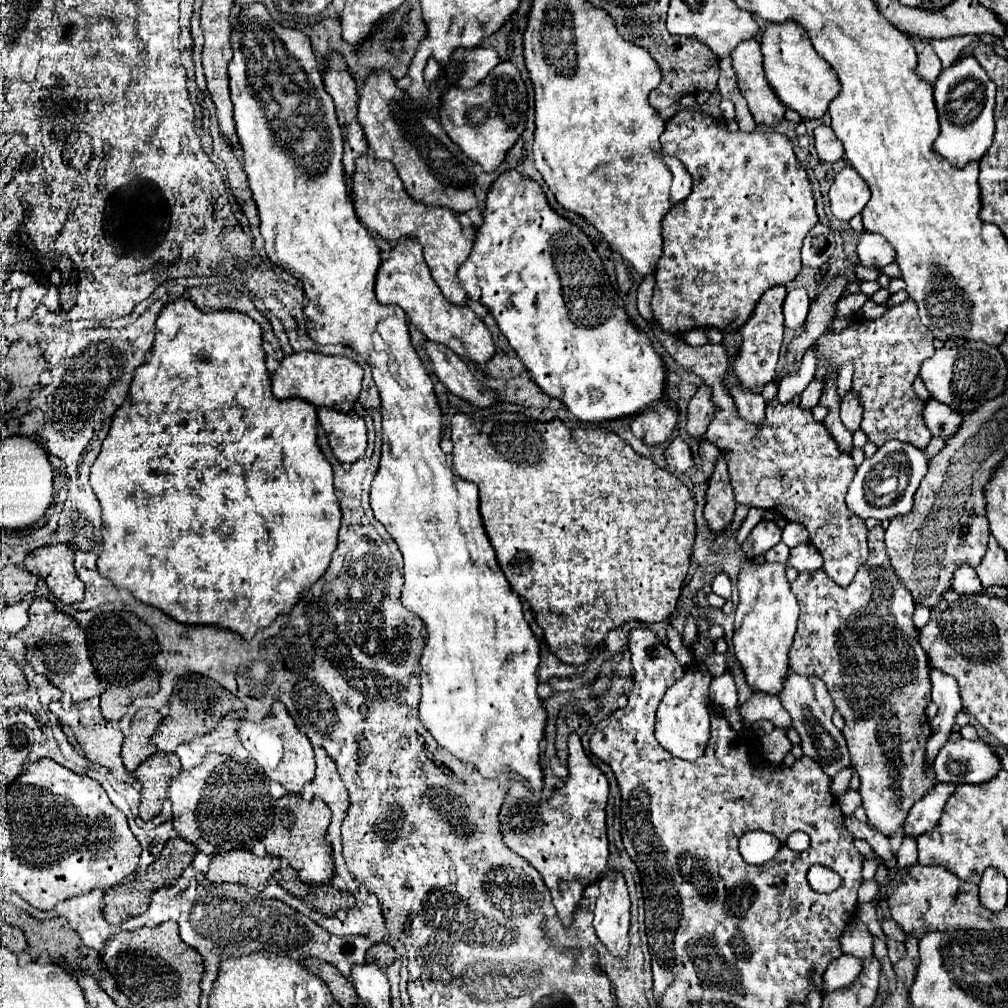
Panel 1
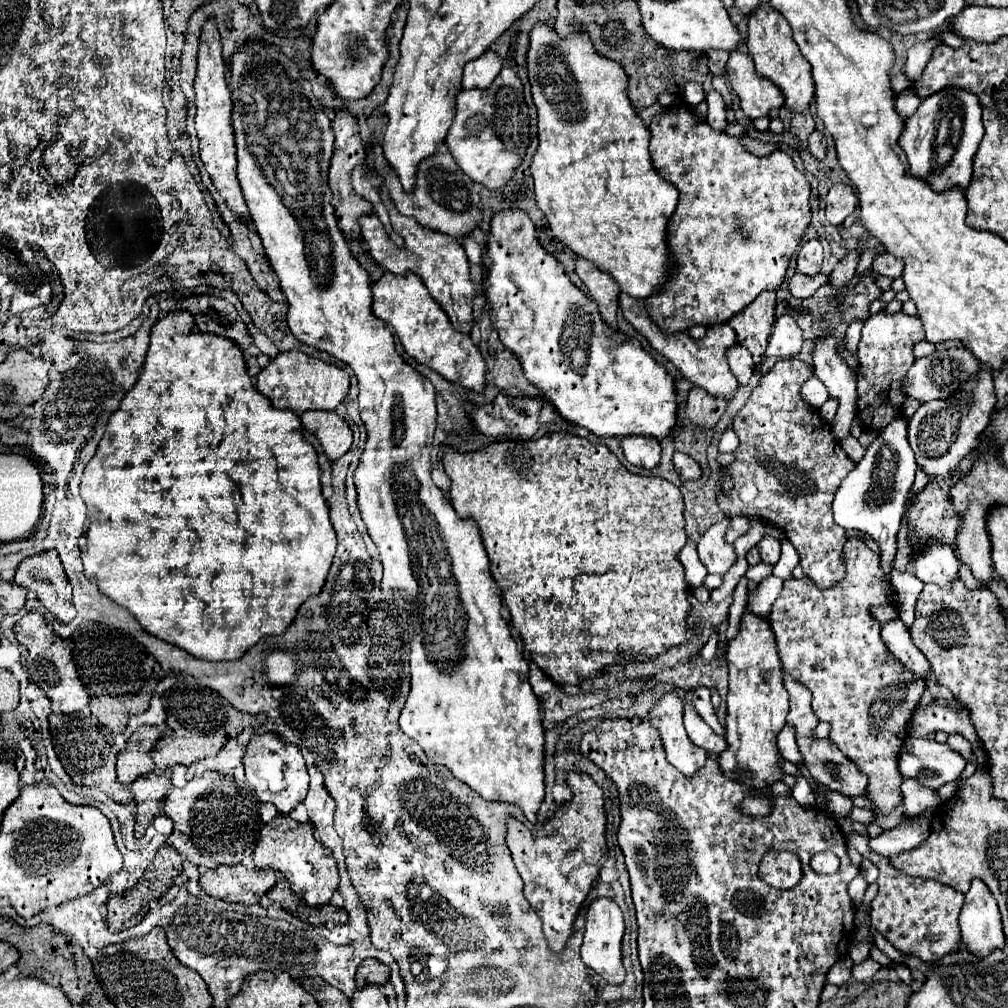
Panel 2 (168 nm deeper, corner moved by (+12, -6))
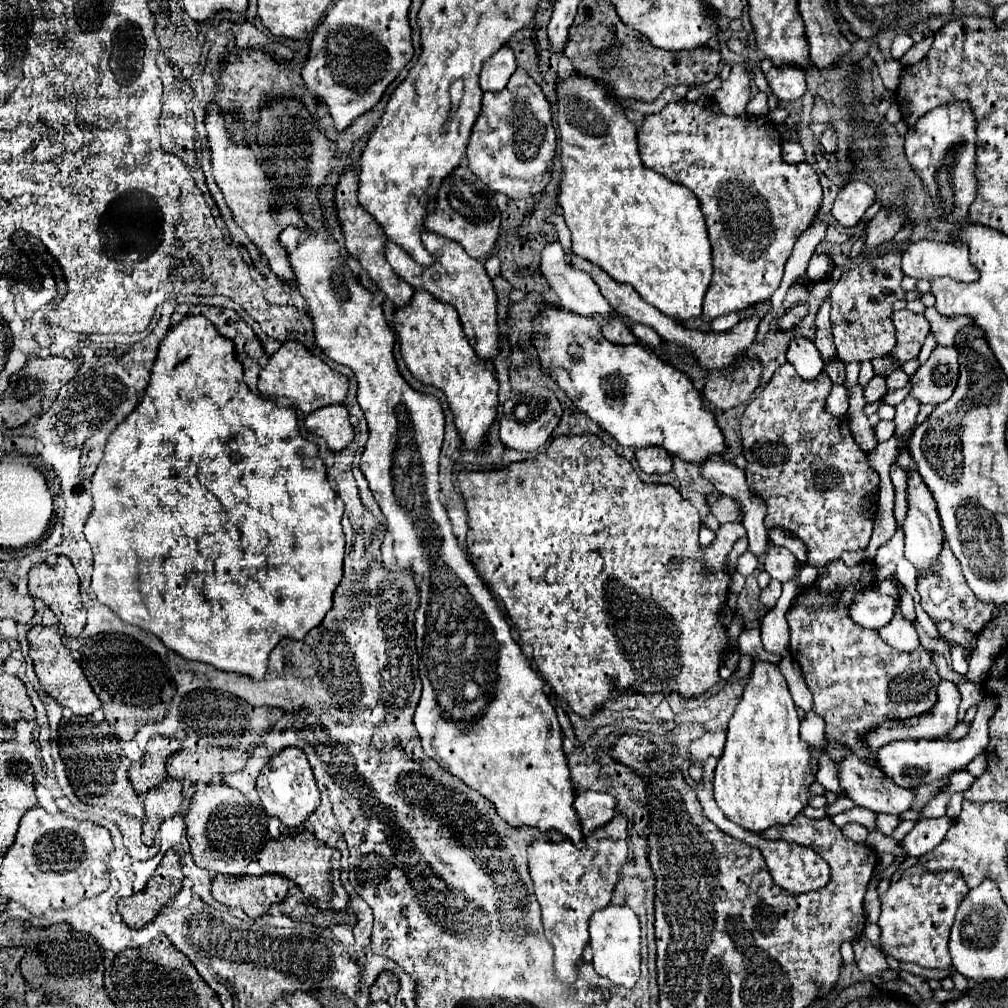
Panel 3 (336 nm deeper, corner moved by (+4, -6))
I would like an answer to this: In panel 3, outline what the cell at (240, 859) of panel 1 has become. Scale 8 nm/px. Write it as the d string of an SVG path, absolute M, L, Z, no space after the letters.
M218 874L212 880L212 896L230 906L250 912L250 916L262 916L274 902L280 902L288 892L288 880L278 874L262 876L228 876Z

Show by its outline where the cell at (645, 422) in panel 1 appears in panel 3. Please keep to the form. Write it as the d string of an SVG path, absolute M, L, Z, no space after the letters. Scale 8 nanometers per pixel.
M648 446L634 450L636 462L646 474L666 474L672 470L672 456L660 446Z

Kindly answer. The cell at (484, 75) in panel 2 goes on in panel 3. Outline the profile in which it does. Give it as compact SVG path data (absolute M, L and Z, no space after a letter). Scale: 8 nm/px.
M502 46L492 58L488 58L480 72L480 86L482 90L504 90L510 76L516 70L514 52L508 46Z

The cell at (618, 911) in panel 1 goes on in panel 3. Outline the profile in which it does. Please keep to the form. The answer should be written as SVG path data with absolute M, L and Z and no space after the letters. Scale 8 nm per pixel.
M608 904L590 918L590 948L594 954L594 970L610 982L632 988L640 976L640 922L628 906Z

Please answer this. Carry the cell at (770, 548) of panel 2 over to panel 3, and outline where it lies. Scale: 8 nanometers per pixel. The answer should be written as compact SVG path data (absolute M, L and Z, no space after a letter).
M772 546L766 554L766 562L764 562L764 570L780 582L790 580L796 574L796 556L782 546Z

